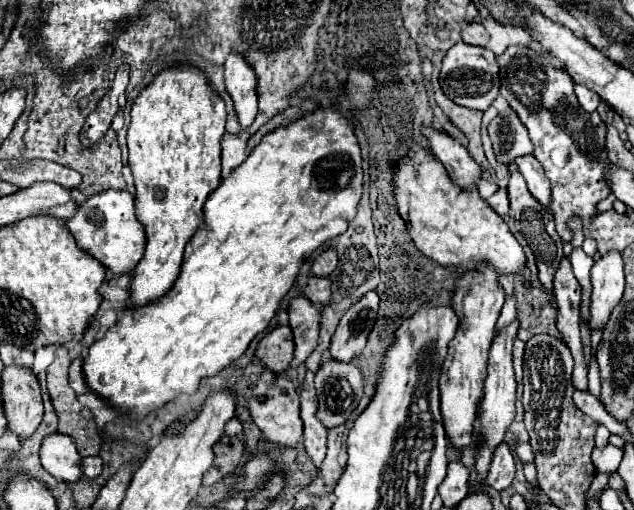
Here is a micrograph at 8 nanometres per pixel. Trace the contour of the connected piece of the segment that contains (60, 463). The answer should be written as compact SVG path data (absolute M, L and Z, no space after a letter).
M55 432L43 438L41 464L51 476L65 482L75 482L83 476L81 466L79 466L81 458L77 454L73 438L61 432Z

